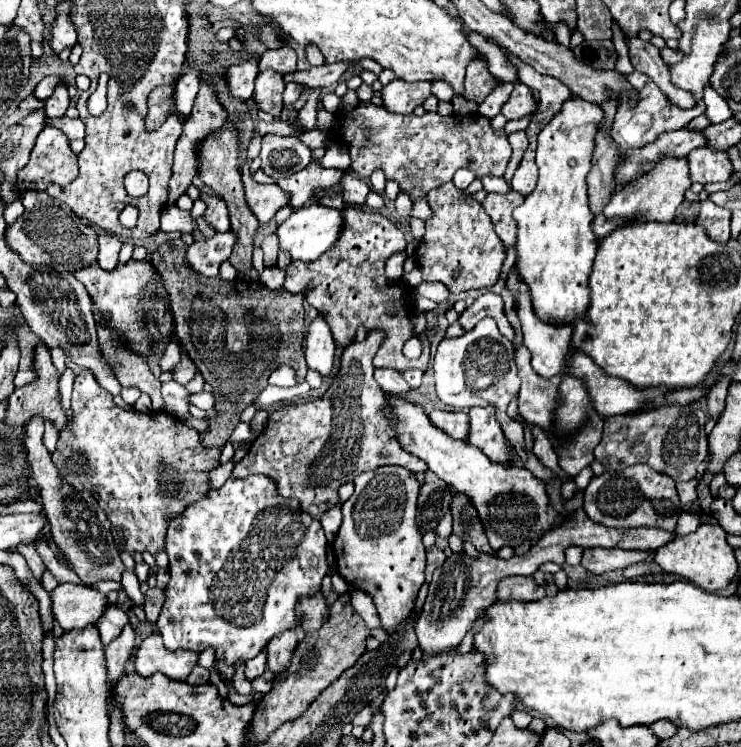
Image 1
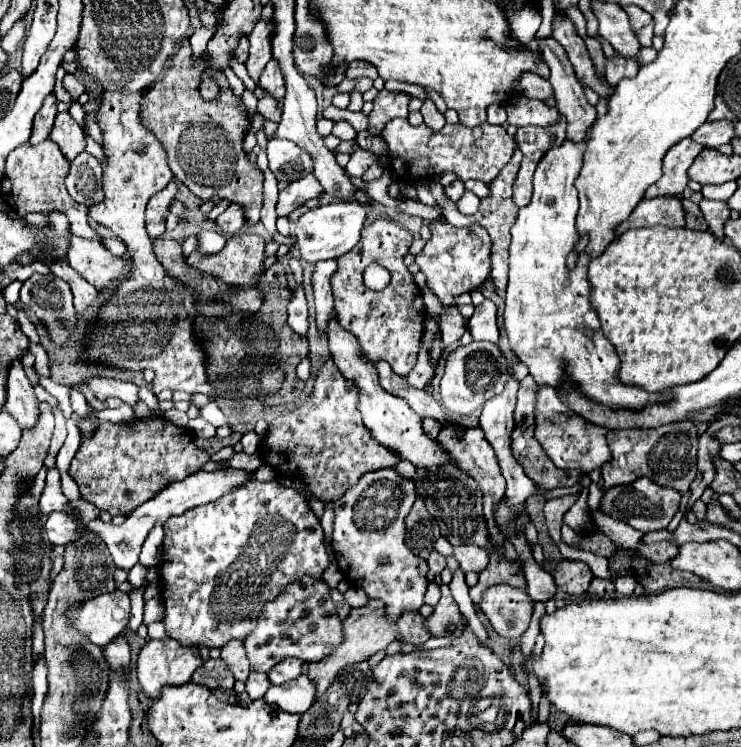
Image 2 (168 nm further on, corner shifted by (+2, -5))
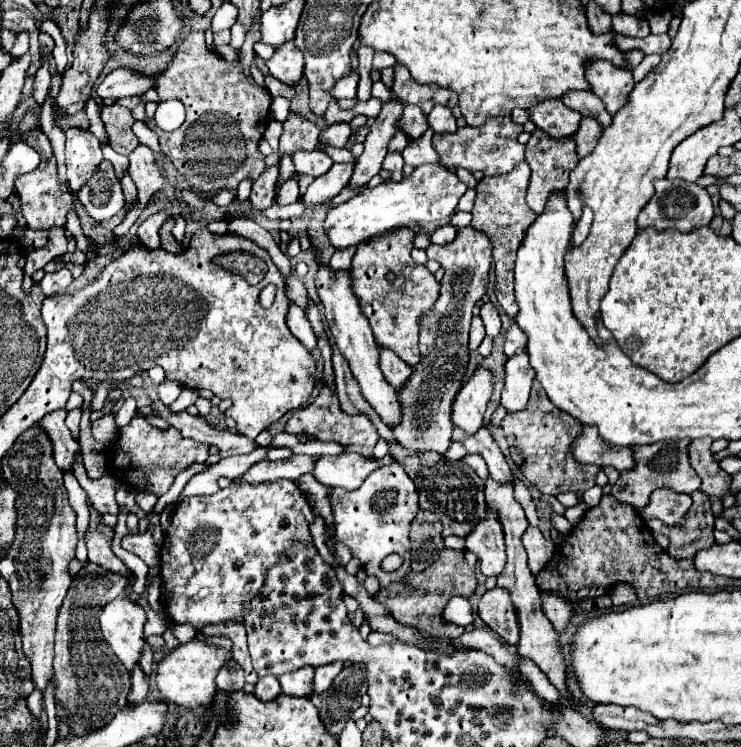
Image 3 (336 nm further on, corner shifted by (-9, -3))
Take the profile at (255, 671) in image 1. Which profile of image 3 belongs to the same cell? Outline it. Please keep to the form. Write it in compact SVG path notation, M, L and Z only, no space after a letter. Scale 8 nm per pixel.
M265 676L255 684L255 690L253 690L253 696L257 696L261 702L271 702L279 694L281 694L281 686L275 676Z

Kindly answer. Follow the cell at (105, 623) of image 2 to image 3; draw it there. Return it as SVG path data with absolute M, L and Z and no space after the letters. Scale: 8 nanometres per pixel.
M115 598L101 612L101 632L105 642L113 648L129 672L141 660L145 644L145 622L145 610L139 604L123 598Z

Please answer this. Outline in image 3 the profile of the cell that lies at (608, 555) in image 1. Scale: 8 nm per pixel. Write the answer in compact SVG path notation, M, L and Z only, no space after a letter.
M695 492L691 494L691 500L693 504L681 524L659 524L659 534L665 534L669 538L667 554L671 558L693 558L699 550L707 550L715 544L715 516L711 512L709 498L701 492Z

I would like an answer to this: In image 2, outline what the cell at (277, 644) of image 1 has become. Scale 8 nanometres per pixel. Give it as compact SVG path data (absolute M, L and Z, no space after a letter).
M284 658L282 662L278 662L270 672L268 672L268 678L272 684L284 684L284 682L290 682L294 680L296 676L302 674L302 666L304 662L300 658Z

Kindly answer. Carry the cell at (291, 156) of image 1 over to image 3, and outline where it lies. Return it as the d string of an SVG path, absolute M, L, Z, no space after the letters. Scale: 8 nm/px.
M315 150L315 152L295 152L293 164L299 174L309 174L313 178L319 178L329 172L333 160L323 150Z

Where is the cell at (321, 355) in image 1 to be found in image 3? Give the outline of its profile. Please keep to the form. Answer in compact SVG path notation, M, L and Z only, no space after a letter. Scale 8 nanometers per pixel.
M355 246L355 248L343 248L343 250L337 250L337 252L333 254L331 262L329 262L331 268L335 268L335 270L349 270L349 268L351 268L351 258L353 258L355 250L357 250L357 246Z

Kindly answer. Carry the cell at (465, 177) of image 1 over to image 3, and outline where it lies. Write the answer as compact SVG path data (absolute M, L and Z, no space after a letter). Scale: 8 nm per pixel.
M439 164L417 166L415 172L407 178L399 182L381 182L377 188L365 188L349 202L329 210L325 218L325 230L335 248L347 248L367 242L373 236L387 234L395 228L447 220L455 212L457 202L465 194L465 190L467 186L449 168Z

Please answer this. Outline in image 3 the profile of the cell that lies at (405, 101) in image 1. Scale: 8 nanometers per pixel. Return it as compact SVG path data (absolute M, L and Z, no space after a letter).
M395 98L381 108L381 114L371 124L371 130L363 142L365 150L355 164L355 172L353 172L347 188L351 188L351 190L363 188L363 186L367 186L367 182L373 176L377 176L381 172L381 164L387 154L387 144L393 138L393 134L397 132L395 122L401 116L401 108L403 108L403 104Z

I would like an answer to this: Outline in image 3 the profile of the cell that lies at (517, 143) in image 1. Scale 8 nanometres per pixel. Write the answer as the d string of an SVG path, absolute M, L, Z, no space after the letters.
M521 162L517 168L513 168L507 174L501 176L485 176L477 184L477 200L473 206L473 220L471 228L483 232L491 244L493 244L493 268L495 268L495 292L501 308L505 310L507 316L515 318L519 314L519 306L515 302L513 294L513 266L515 266L515 254L525 238L527 228L533 224L537 214L527 206L525 194L527 194L527 184L529 184L531 170L527 168L525 162Z

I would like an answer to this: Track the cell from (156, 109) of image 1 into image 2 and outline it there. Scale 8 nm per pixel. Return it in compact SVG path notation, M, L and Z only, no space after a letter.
M188 40L180 42L166 74L144 92L140 116L146 128L164 142L164 148L168 150L168 164L176 180L186 184L190 192L202 200L212 200L216 196L218 200L226 198L236 202L244 210L246 224L254 226L260 222L264 176L248 162L246 152L242 150L248 116L242 100L232 94L224 74L216 74L216 80L222 86L220 98L216 102L204 102L198 94L200 70L204 70L204 62L192 60Z

